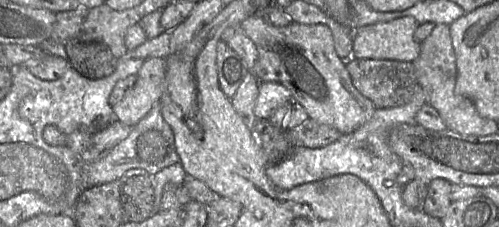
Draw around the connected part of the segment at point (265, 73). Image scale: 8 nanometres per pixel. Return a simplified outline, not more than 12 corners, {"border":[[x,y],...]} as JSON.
{"border":[[240,25],[260,82],[342,134],[376,107],[355,88],[327,26]]}

